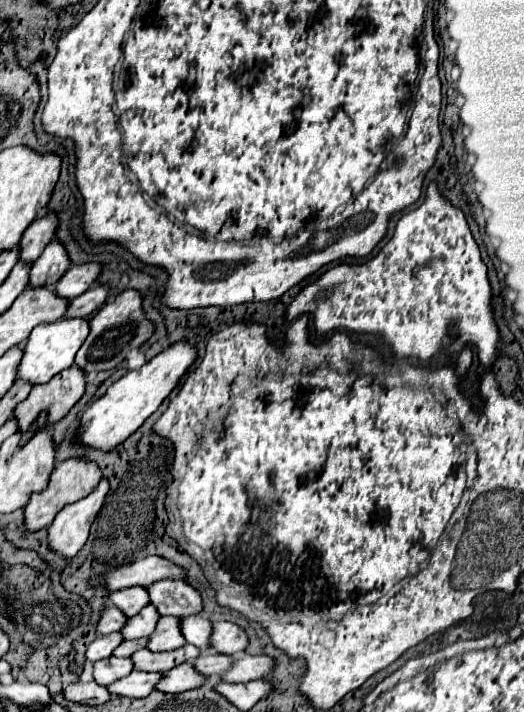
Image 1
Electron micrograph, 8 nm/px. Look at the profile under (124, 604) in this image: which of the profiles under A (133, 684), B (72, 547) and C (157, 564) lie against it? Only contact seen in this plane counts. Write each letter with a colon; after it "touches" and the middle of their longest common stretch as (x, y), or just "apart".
A: apart
B: apart
C: touches (129, 587)

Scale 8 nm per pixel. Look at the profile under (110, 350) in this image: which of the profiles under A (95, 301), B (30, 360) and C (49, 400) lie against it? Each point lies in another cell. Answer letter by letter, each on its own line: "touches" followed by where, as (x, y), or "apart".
A: touches (98, 309)
B: touches (84, 339)
C: touches (81, 368)

